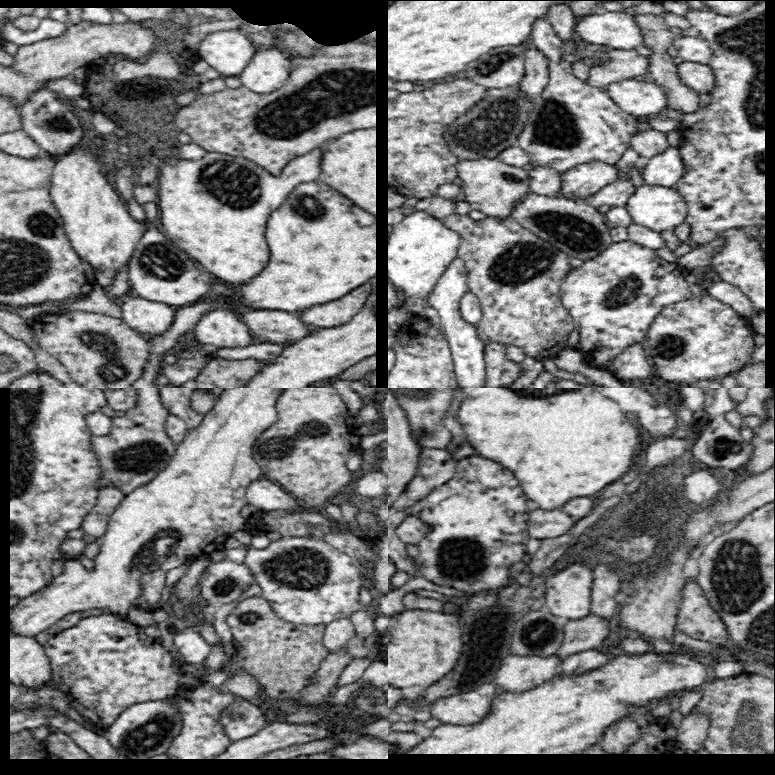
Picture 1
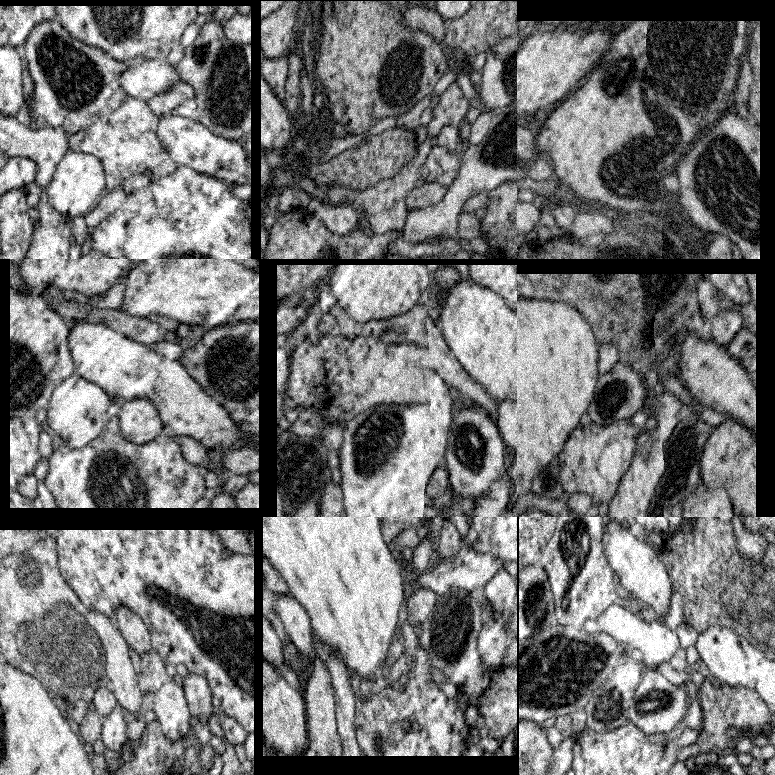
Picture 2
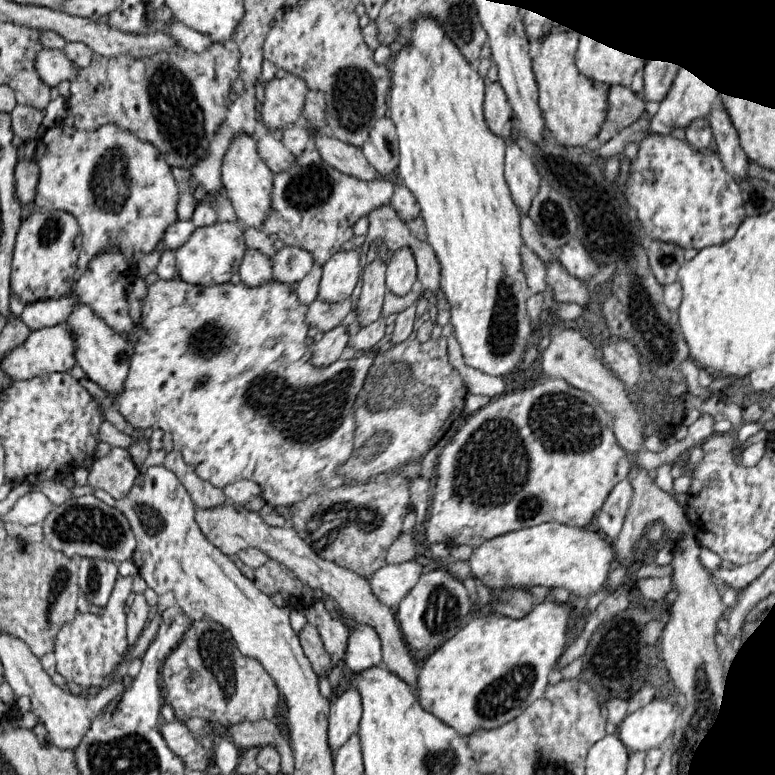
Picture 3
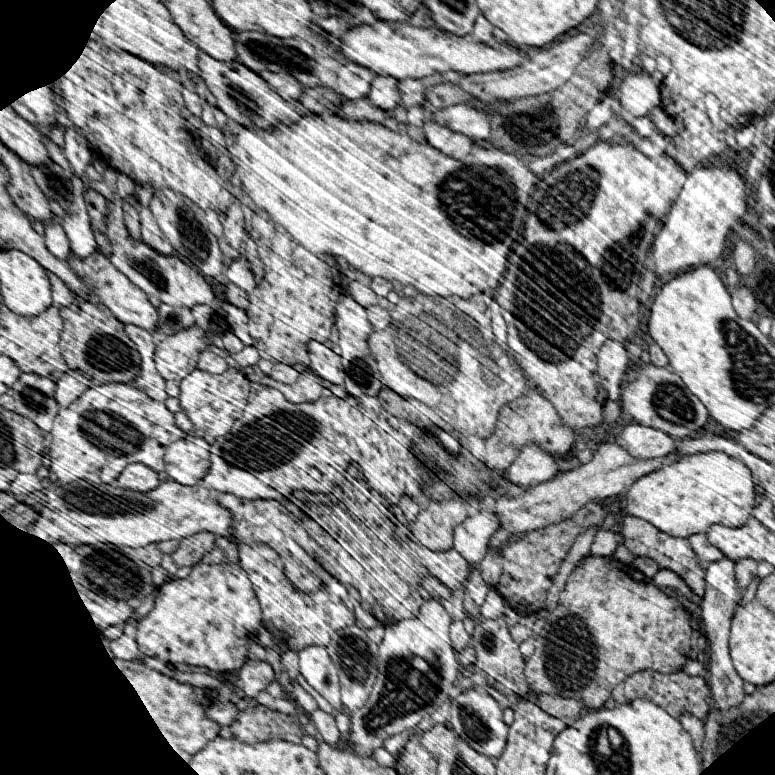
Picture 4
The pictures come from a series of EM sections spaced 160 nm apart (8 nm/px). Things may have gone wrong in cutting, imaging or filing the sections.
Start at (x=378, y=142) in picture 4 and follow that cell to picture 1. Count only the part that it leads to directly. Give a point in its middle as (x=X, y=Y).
(x=447, y=21)

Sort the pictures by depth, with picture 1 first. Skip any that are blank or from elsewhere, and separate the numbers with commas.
1, 3, 2, 4

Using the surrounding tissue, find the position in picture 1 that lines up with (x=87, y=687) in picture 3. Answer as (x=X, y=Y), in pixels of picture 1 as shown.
(x=356, y=570)

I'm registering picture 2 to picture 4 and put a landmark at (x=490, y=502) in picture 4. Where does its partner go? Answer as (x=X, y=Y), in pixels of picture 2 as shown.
(x=373, y=227)

